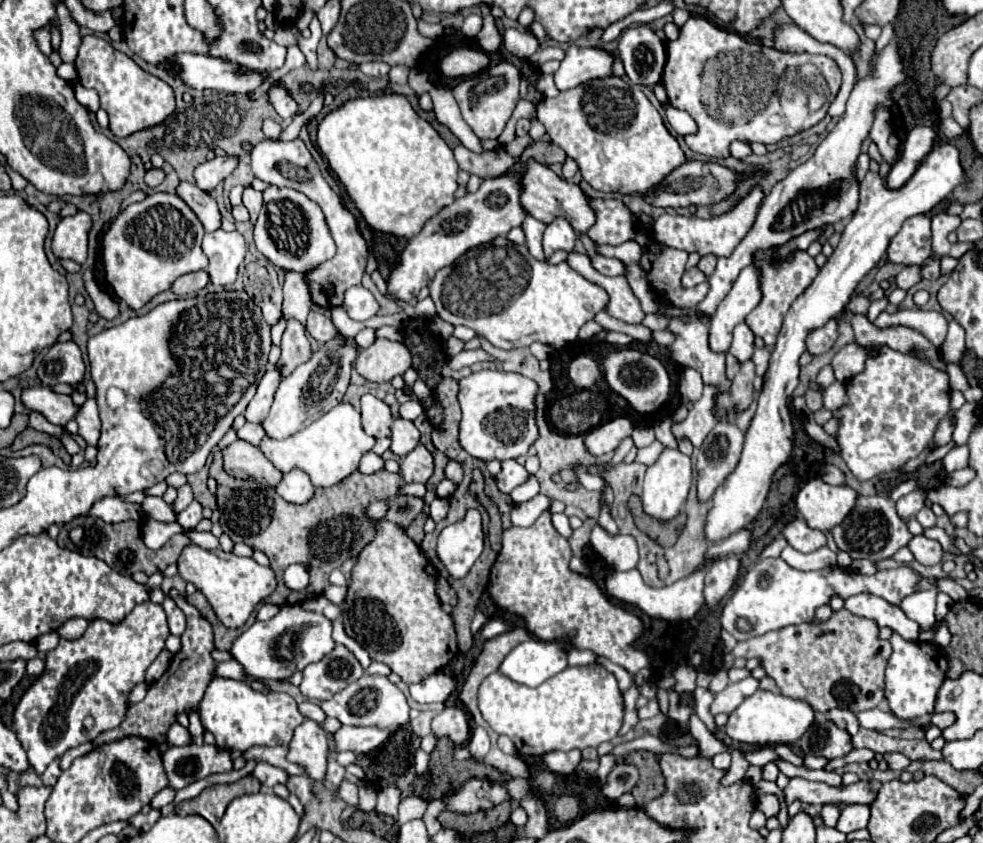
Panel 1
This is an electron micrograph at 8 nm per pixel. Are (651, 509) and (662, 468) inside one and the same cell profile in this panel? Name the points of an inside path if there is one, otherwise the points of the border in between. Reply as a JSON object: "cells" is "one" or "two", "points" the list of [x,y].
{"cells":"one","points":[[666,489]]}

